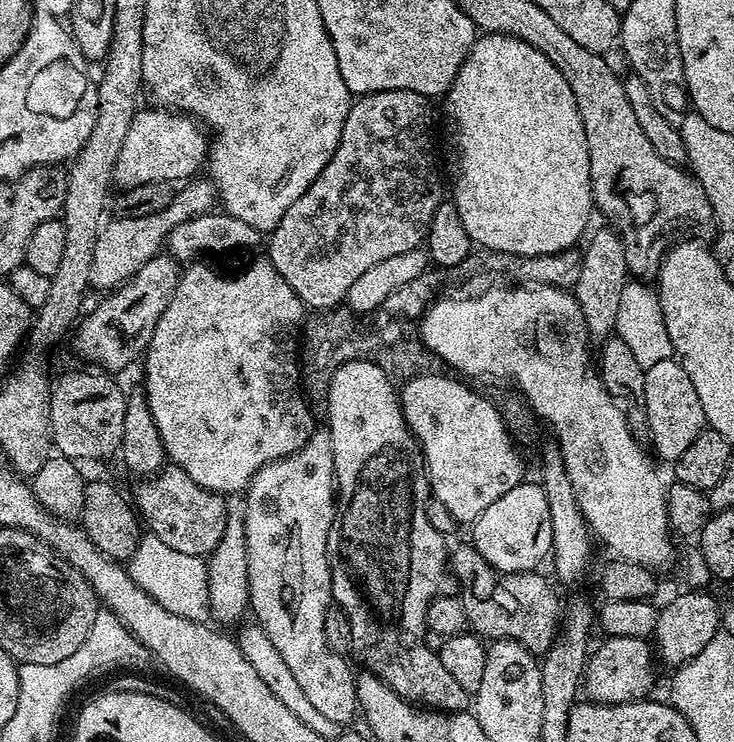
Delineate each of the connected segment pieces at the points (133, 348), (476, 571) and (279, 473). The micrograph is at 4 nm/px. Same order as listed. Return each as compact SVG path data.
M161 254L150 258L142 270L138 270L128 281L119 288L109 291L108 296L92 313L85 315L79 321L76 335L76 348L88 360L93 360L93 365L107 370L112 374L120 374L123 368L128 368L132 363L139 361L148 350L150 338L154 338L154 326L158 326L158 318L162 318L162 310L170 306L170 298L174 298L174 290L180 281L181 265L173 256Z
M468 542L451 549L450 567L456 578L460 601L466 610L468 628L475 635L487 638L489 641L516 640L533 654L542 654L551 646L562 619L562 600L556 597L556 592L548 585L547 578L539 576L539 571L498 572L495 568L491 568L486 558L482 558L482 554L478 554L478 550Z
M327 430L313 431L312 437L304 443L294 454L282 460L275 460L267 464L258 472L256 477L248 483L246 491L242 496L242 507L244 510L244 529L246 530L246 550L248 551L248 602L250 612L256 616L255 623L259 624L262 631L268 635L268 641L282 654L282 662L290 666L290 674L294 674L294 679L298 681L298 686L302 686L302 694L306 694L306 699L320 711L330 722L341 726L348 726L352 719L357 719L358 705L356 703L356 676L352 668L347 664L345 657L341 653L330 650L326 646L326 610L333 607L332 599L332 579L330 578L330 562L328 561L328 535L332 529L332 522L336 519L338 500L334 495L334 473L332 471L332 439Z

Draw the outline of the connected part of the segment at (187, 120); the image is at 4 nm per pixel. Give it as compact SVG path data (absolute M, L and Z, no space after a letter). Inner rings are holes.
M163 106L141 107L126 130L126 142L116 159L114 184L127 190L142 186L142 182L187 181L205 167L210 147L210 136L195 116ZM196 172L196 173L195 173ZM188 176L188 177L187 177Z

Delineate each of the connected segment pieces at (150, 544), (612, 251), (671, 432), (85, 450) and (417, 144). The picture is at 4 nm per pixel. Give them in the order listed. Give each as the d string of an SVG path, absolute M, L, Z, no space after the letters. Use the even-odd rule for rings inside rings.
M151 534L141 535L138 550L127 565L128 574L134 578L158 606L178 614L182 618L207 621L210 613L210 590L208 589L208 566L201 557L194 554L182 554L179 550L170 550L162 538Z
M603 226L592 237L587 237L582 248L578 282L574 295L582 310L586 330L593 341L603 342L616 331L618 301L622 299L622 286L628 283L630 273L626 266L626 250L620 241L620 233L611 227ZM585 247L585 248L584 248Z
M679 360L654 362L644 369L644 403L642 405L648 423L648 440L651 451L668 462L682 458L682 454L702 434L706 427L702 402L690 382L690 374L682 370Z
M100 370L92 371L96 372L70 372L52 384L52 442L59 455L77 462L115 457L120 451L122 426L126 423L128 396L120 389L116 381L119 379Z
M386 90L359 97L348 112L346 126L342 126L342 138L338 142L338 150L334 150L330 162L326 162L322 174L314 178L306 194L302 194L302 198L298 198L298 202L294 202L294 206L290 206L286 214L282 214L278 226L271 233L272 241L268 244L266 258L276 267L278 274L286 278L294 294L298 294L298 298L304 303L305 309L332 310L337 307L335 304L343 305L348 299L350 286L354 286L354 282L358 282L358 278L366 274L370 266L378 266L378 262L386 262L386 258L394 258L394 254L406 254L406 250L414 250L425 243L428 227L434 218L434 210L438 210L442 202L440 172L436 169L436 144L432 141L432 108L428 104L431 104L429 97L414 94L414 90Z

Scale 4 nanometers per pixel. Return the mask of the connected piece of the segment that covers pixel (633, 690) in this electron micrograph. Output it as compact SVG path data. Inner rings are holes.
M609 636L601 648L593 647L584 668L582 692L593 704L634 704L649 699L656 684L657 661L654 648L642 638Z

